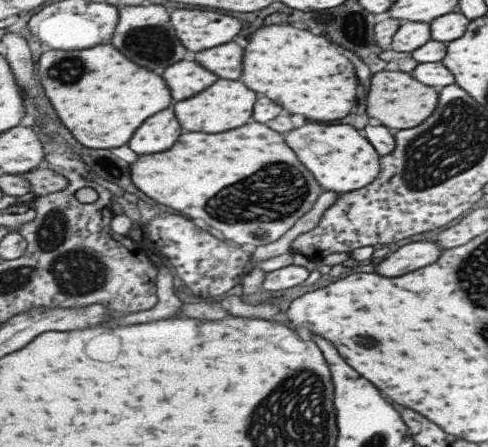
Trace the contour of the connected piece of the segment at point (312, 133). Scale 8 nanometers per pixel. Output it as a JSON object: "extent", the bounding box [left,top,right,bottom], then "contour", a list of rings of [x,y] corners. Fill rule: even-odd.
{"extent":[288,123,382,194],"contour":[[[310,123],[306,127],[290,131],[288,135],[290,135],[290,147],[294,147],[302,163],[306,163],[310,171],[314,171],[316,179],[322,183],[321,186],[325,191],[340,194],[356,192],[362,187],[369,186],[380,175],[382,156],[352,125]]]}

